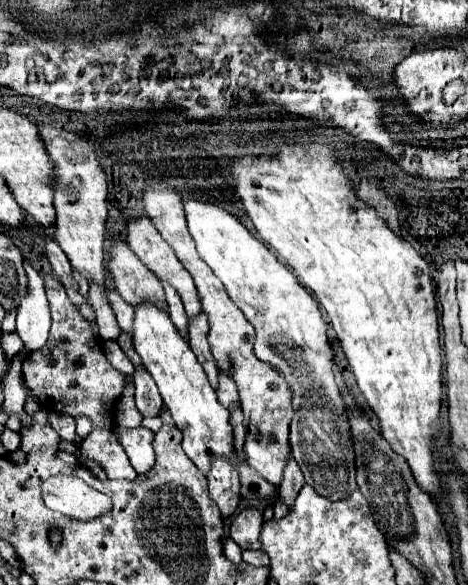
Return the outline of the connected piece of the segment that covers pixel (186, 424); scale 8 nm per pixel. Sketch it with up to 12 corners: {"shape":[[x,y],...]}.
{"shape":[[151,303],[135,309],[135,351],[199,467],[226,457],[240,496],[277,487],[241,461],[229,411],[189,343]]}

